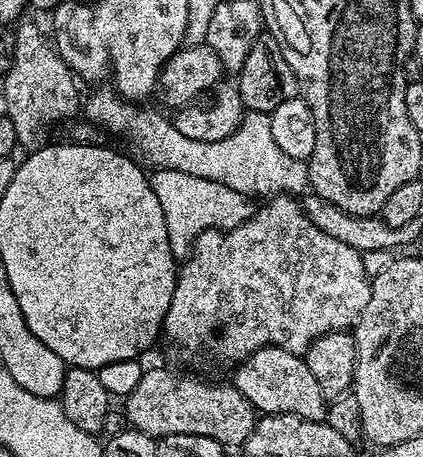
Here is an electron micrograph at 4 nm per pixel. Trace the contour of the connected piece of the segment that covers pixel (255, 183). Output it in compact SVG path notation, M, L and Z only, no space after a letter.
M113 91L93 93L83 105L84 116L99 130L114 133L117 137L126 137L134 149L132 152L138 158L146 157L157 169L178 169L187 175L199 175L199 179L223 183L223 187L232 187L250 199L301 195L310 188L308 164L299 159L291 159L291 155L286 155L277 146L271 135L268 113L246 112L241 126L227 138L218 142L199 142L174 135L172 120L164 112L140 113L137 109L140 108L123 103L122 98Z

